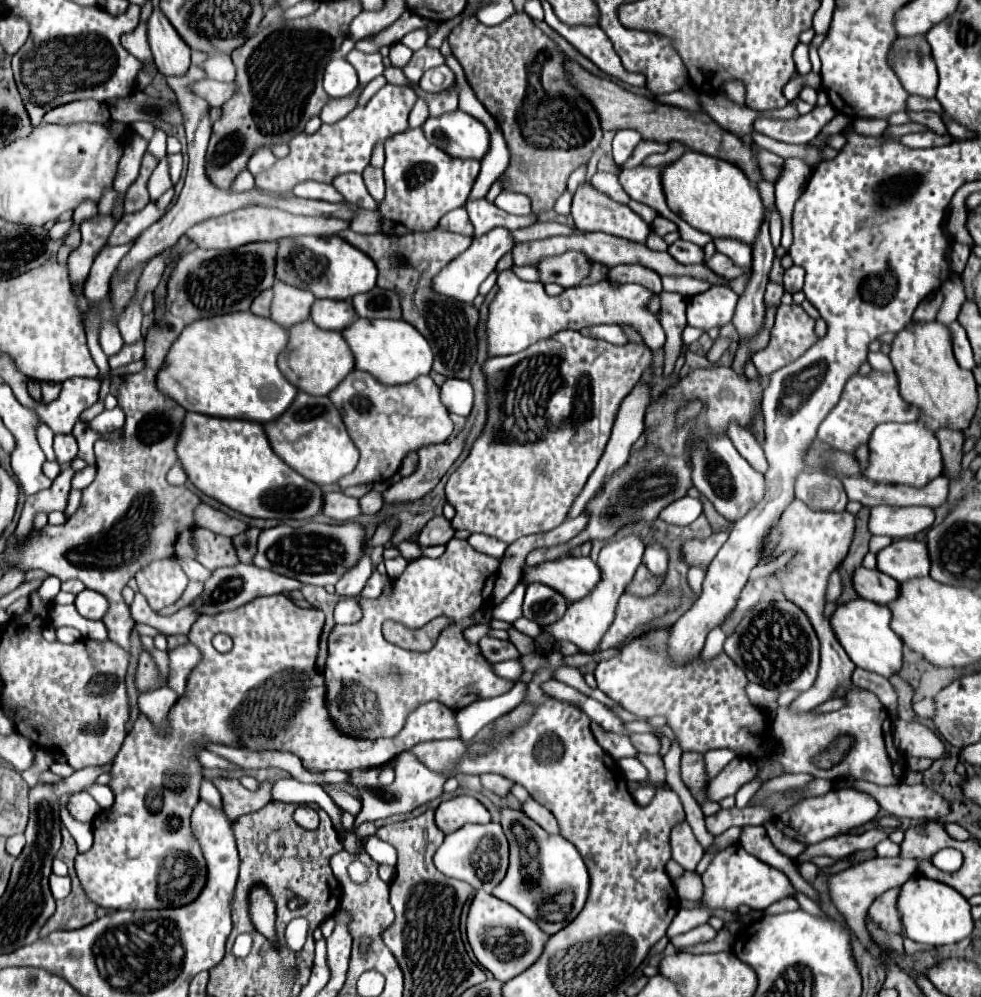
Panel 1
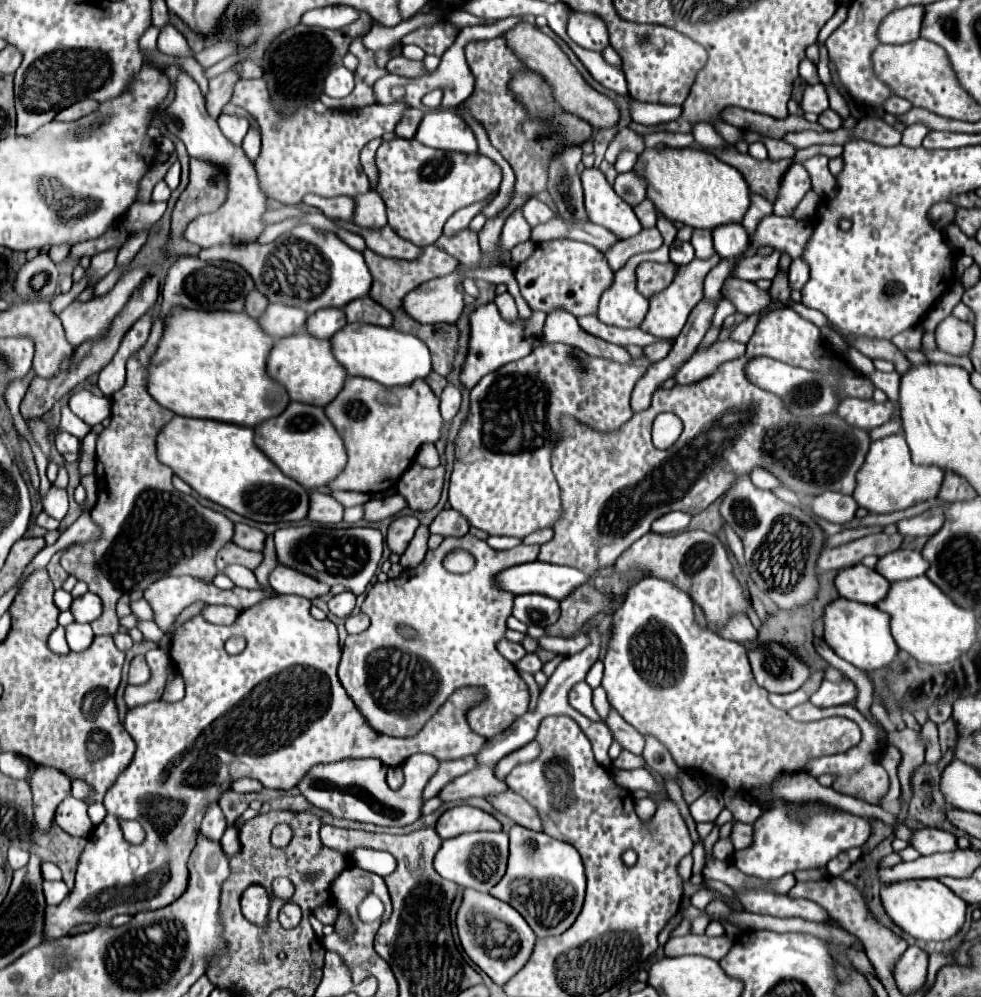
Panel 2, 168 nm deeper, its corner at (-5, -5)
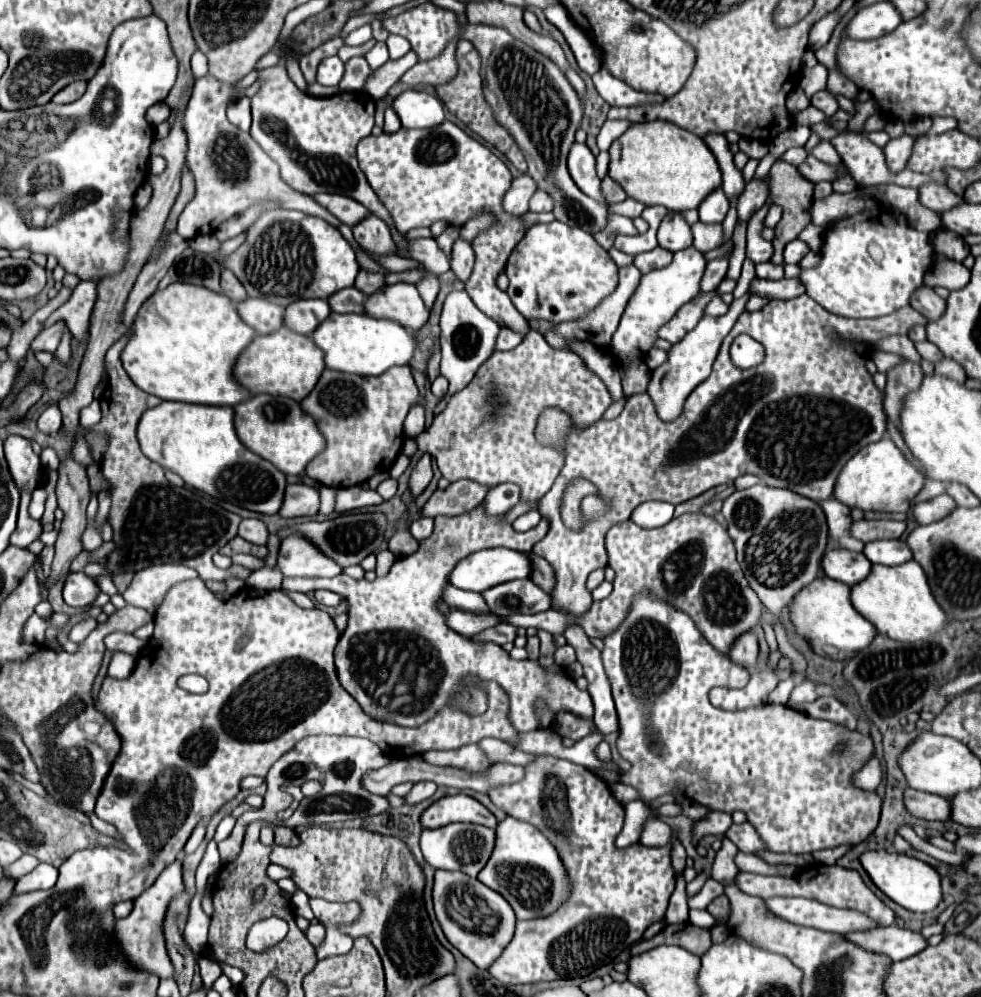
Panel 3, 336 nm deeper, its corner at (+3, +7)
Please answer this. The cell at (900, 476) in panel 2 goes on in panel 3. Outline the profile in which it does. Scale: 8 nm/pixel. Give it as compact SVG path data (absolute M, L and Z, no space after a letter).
M883 436L881 440L867 444L863 450L853 456L845 468L841 470L833 496L837 500L843 500L849 508L861 508L861 510L875 510L875 512L907 512L909 500L925 486L927 474L923 468L917 468L911 464L911 460L905 458L905 454L895 446L895 442L889 436Z

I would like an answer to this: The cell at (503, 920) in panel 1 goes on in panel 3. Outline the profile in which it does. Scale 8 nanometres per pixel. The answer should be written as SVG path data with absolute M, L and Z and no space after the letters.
M435 872L433 886L433 904L437 920L447 936L447 940L467 956L477 968L487 970L511 942L515 932L515 912L509 902L481 884L477 878L469 878L463 872Z

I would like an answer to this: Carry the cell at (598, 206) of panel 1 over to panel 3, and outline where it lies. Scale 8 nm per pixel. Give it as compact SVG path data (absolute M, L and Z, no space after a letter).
M575 142L571 146L571 156L567 158L567 166L569 166L571 178L575 180L579 190L583 190L589 198L593 198L599 204L609 208L609 204L607 204L607 200L601 192L601 180L599 180L597 170L595 170L595 156L587 148L587 144L577 144Z

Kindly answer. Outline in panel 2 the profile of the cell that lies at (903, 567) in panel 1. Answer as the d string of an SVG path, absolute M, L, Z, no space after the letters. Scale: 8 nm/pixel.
M905 548L889 552L877 562L877 572L885 576L889 582L921 576L927 572L927 568L929 568L929 562L921 556L921 552L905 550Z

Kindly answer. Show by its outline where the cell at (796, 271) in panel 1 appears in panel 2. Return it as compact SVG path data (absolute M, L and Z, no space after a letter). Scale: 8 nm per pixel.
M795 258L789 266L789 284L793 290L801 290L809 280L809 268L803 258Z

